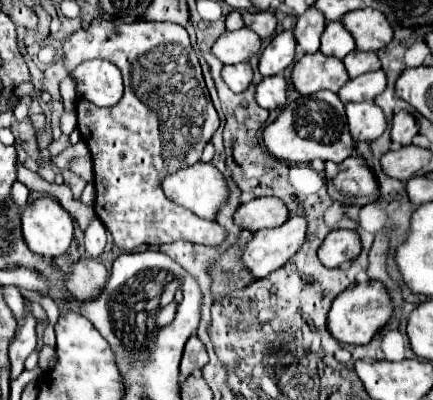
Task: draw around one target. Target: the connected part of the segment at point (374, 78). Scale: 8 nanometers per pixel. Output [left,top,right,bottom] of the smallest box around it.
[339,70,387,102]

